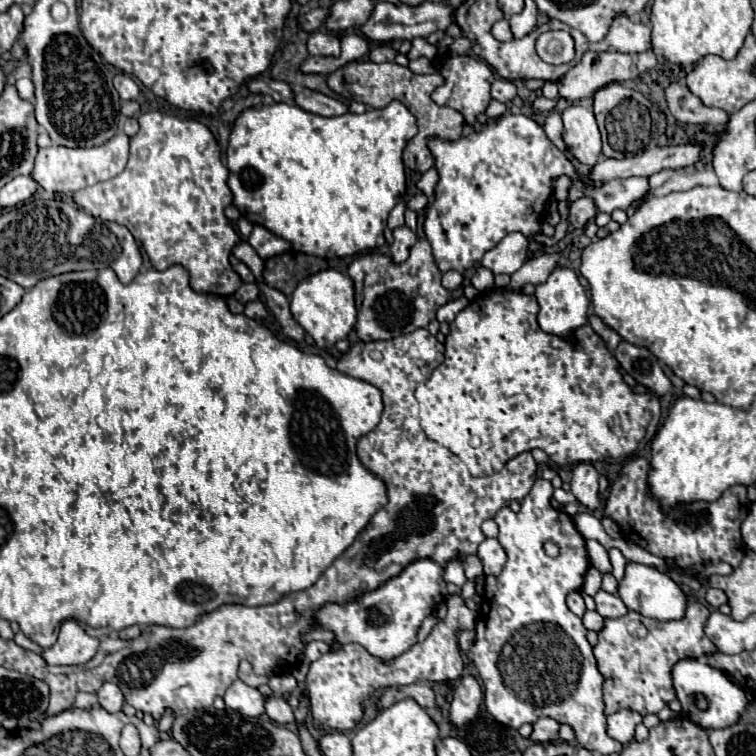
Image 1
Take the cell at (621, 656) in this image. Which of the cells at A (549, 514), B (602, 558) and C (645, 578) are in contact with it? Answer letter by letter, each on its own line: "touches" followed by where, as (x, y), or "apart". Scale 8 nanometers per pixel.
A: touches (604, 679)
B: apart
C: touches (659, 619)

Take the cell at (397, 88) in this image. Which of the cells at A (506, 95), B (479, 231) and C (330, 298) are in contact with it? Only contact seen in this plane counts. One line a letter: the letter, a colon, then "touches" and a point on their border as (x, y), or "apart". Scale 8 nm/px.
A: apart
B: touches (442, 139)
C: apart

